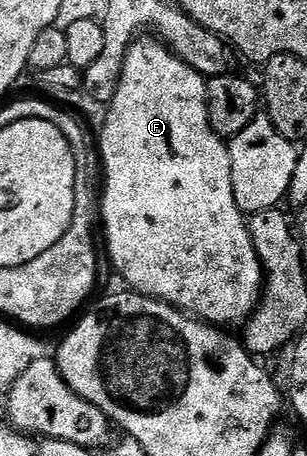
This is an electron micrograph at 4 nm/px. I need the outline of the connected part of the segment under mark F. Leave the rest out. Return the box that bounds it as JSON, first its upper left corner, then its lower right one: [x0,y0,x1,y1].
[97,36,265,328]

